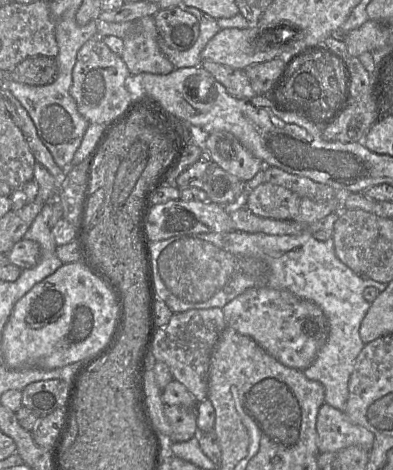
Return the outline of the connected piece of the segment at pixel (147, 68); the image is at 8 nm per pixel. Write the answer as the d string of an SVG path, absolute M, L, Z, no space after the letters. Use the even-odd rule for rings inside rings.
M145 16L133 22L134 32L122 39L124 46L122 59L130 74L167 75L173 72L176 68L159 48L159 34L154 16Z

